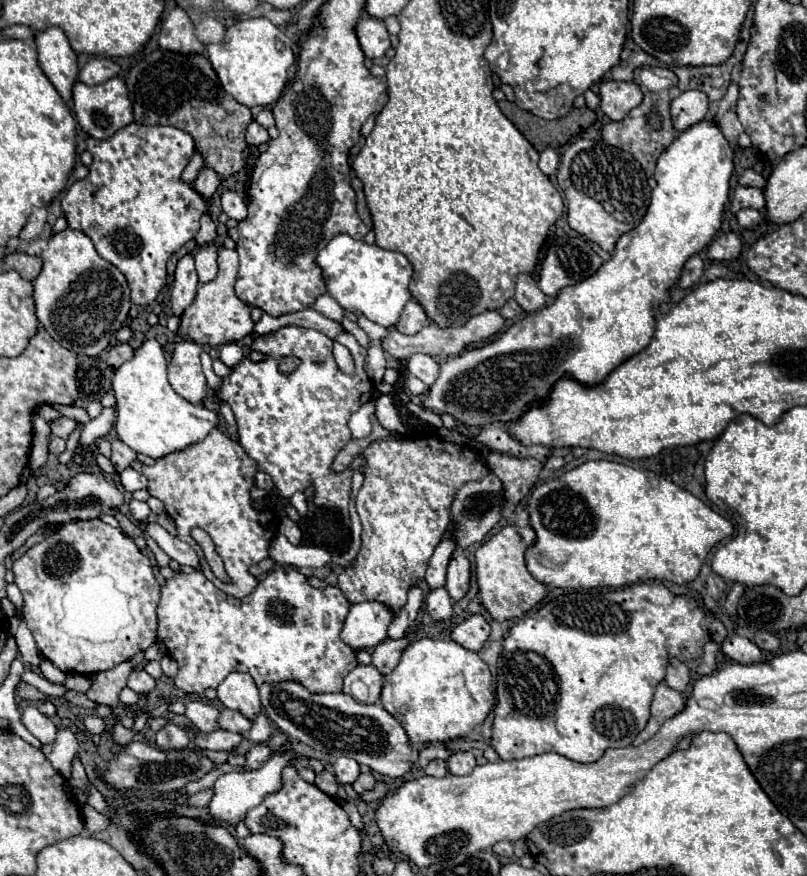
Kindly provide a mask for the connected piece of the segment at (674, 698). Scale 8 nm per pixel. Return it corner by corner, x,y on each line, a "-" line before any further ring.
660,682
652,700
652,708
650,708
650,720
646,724
646,728
634,738
632,746
640,746
642,742
650,740
666,720
670,720
672,716
676,716
678,712
684,710
684,696
682,692
676,692
672,688
668,688
668,684

